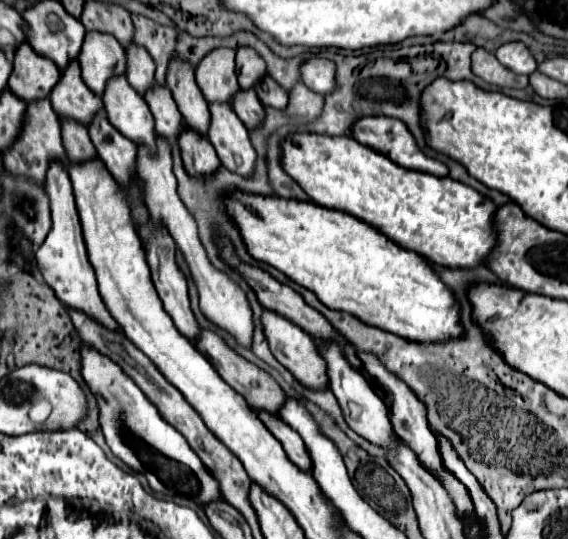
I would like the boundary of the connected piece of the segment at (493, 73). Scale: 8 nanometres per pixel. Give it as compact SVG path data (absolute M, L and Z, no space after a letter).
M477 48L473 52L471 68L473 68L475 76L479 76L485 82L495 84L495 86L507 86L507 88L525 88L527 86L527 76L517 76L515 72L511 72L509 68L499 64L495 54L487 52L485 48Z

